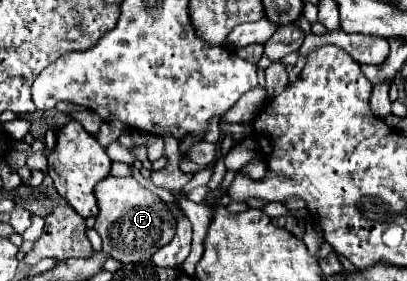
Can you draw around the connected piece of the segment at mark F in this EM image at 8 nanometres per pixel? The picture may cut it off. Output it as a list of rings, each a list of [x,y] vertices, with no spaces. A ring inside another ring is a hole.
[[[105,177],[97,183],[95,197],[99,205],[95,231],[101,235],[103,251],[109,257],[121,263],[147,261],[159,247],[173,239],[177,221],[171,217],[169,207],[153,191],[141,187],[133,177]]]

